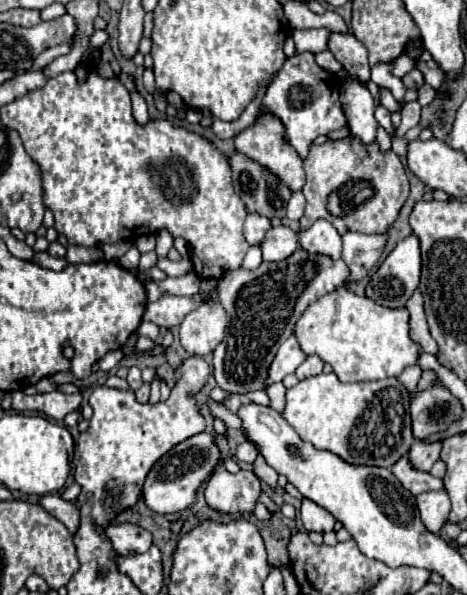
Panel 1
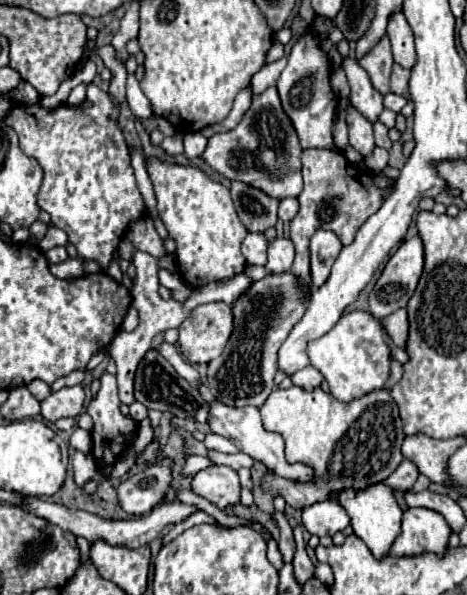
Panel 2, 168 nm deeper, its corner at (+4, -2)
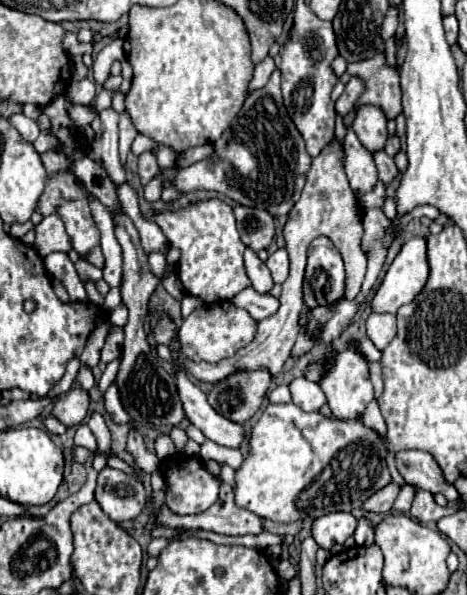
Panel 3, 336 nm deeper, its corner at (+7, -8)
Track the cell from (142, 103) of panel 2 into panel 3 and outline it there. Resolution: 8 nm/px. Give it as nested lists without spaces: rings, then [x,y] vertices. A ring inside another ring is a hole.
[[[123,112],[119,118],[119,158],[123,160],[123,168],[127,166],[127,154],[129,154],[129,148],[131,148],[131,142],[135,140],[135,136],[137,136],[137,130],[131,124],[129,114]]]

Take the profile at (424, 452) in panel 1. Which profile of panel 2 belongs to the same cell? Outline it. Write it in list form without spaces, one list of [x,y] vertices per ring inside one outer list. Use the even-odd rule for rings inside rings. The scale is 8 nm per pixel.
[[[404,460],[384,482],[386,482],[390,488],[394,488],[394,490],[404,492],[404,490],[412,488],[416,480],[418,480],[418,468],[414,466],[414,462]]]

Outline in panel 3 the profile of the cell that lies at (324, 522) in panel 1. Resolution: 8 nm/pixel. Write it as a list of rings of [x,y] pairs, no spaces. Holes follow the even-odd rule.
[[[331,512],[313,522],[313,538],[321,548],[331,550],[333,544],[343,544],[349,536],[353,536],[355,528],[357,520],[353,514]]]

